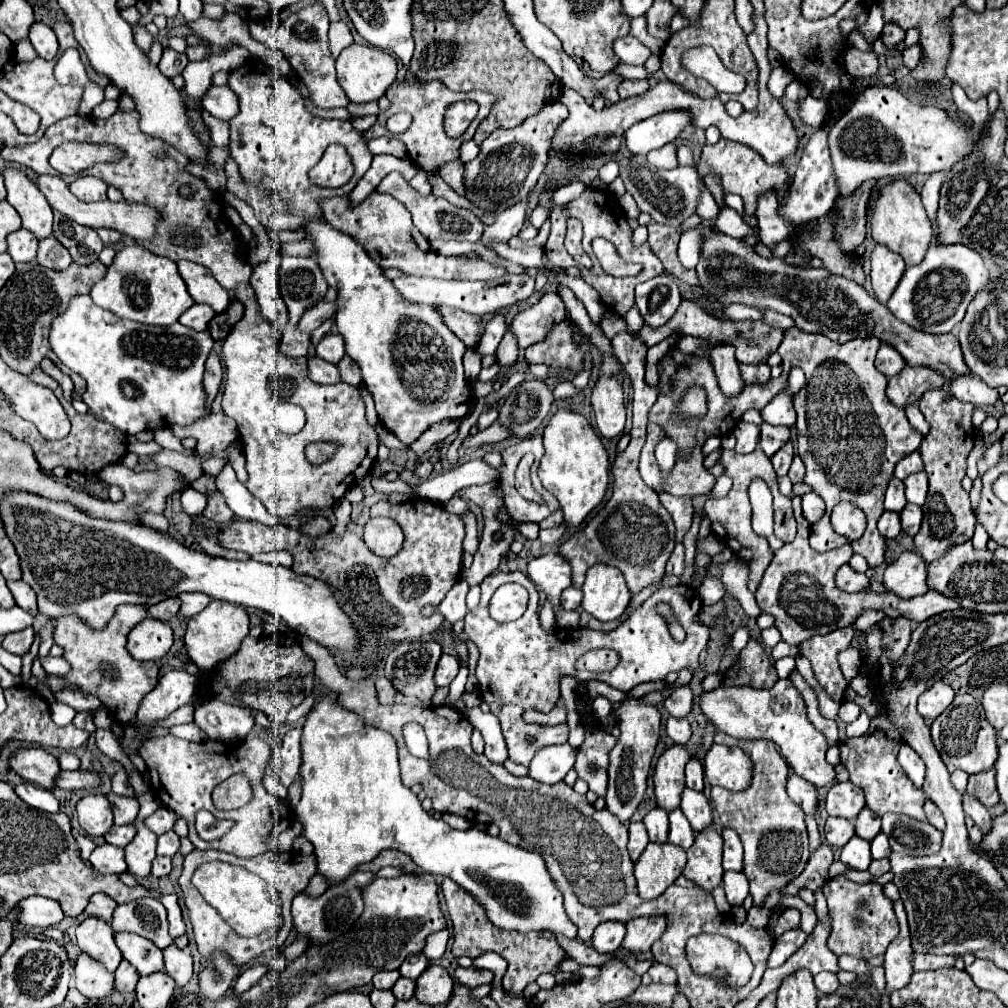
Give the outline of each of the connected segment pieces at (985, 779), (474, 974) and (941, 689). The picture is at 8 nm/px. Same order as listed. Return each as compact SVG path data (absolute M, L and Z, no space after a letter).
M995 769L969 775L967 791L971 795L975 795L987 809L997 805L999 803L999 793L997 793L997 785L995 785Z
M457 967L455 969L455 977L461 985L467 985L467 987L479 987L479 985L487 985L487 983L493 983L493 973L491 971L481 971L481 969L475 969L475 967L469 967L469 969L463 969L463 967Z
M937 681L931 689L927 689L921 697L919 697L919 715L925 717L925 719L935 719L939 717L953 701L955 693L953 689L943 683L943 681Z

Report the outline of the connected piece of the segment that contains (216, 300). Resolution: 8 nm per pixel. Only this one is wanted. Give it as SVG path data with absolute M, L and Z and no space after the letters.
M179 261L179 273L183 281L187 283L189 295L195 299L195 303L205 303L215 309L215 313L221 313L229 307L231 295L225 287L217 283L217 279L211 275L211 271L199 263L193 261Z

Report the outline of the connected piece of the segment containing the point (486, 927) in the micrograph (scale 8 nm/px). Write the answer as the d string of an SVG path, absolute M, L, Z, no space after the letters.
M443 879L443 895L449 907L449 915L453 921L453 933L455 933L455 943L453 943L453 955L461 957L467 955L471 959L487 953L487 951L495 951L499 953L507 963L507 973L503 977L503 989L511 995L521 995L523 989L533 983L541 973L555 973L557 967L569 959L567 951L557 943L555 935L549 931L515 933L515 931L501 931L499 927L493 927L493 923L489 923L483 907L465 891L461 889L455 881L451 879Z

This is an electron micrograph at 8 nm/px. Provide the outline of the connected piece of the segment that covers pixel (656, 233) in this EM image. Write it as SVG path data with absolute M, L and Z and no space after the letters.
M651 223L651 225L647 225L647 229L649 229L649 243L651 243L653 251L657 253L657 257L661 259L665 271L669 275L685 281L687 285L697 285L695 269L685 271L677 259L677 243L679 243L681 233L669 225L659 225L659 223Z

